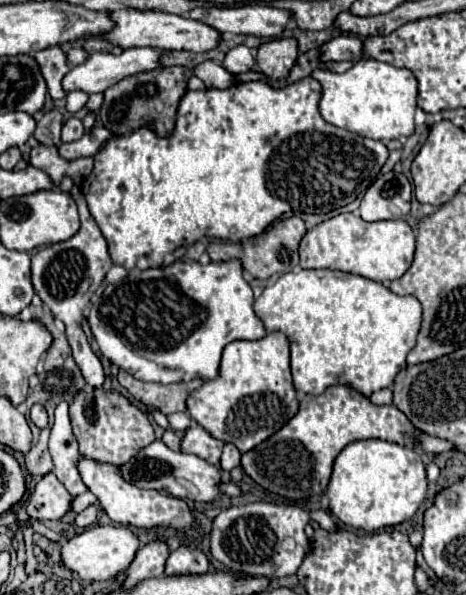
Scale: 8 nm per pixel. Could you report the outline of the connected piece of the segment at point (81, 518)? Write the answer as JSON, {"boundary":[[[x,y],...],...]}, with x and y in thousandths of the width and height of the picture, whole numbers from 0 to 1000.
{"boundary":[[[191,849],[187,855],[178,855],[178,859],[165,866],[165,872],[161,872],[161,879],[165,879],[170,889],[191,886],[191,882],[200,882],[204,876],[208,876],[208,852],[204,852],[204,849]]]}

